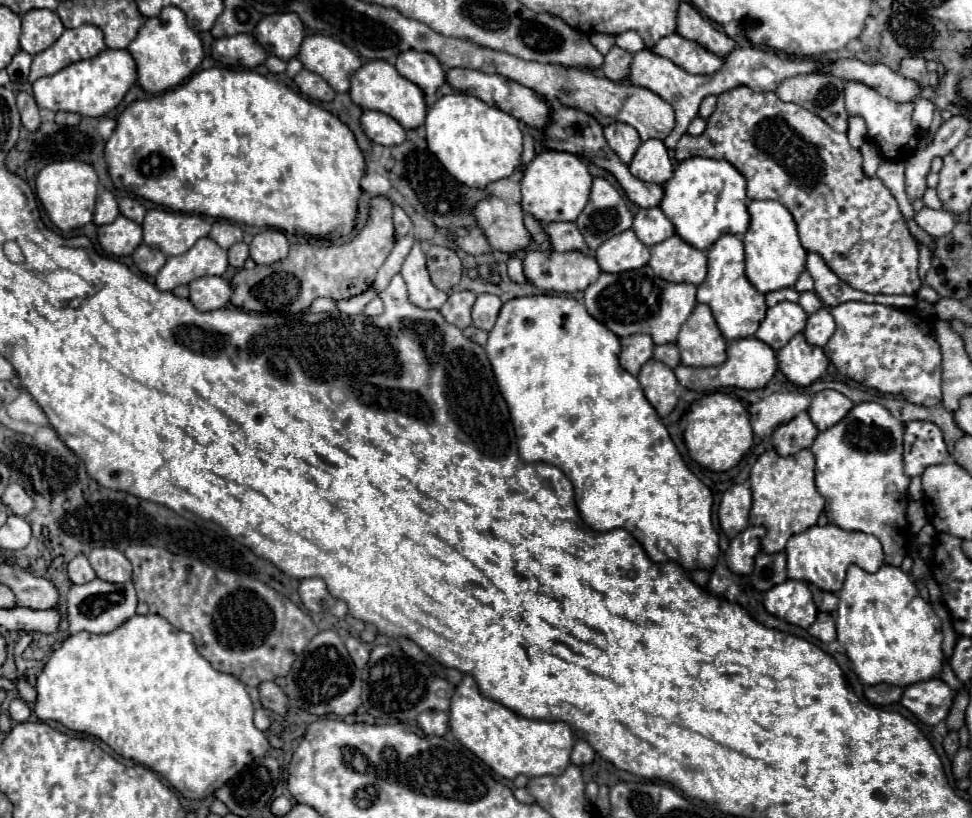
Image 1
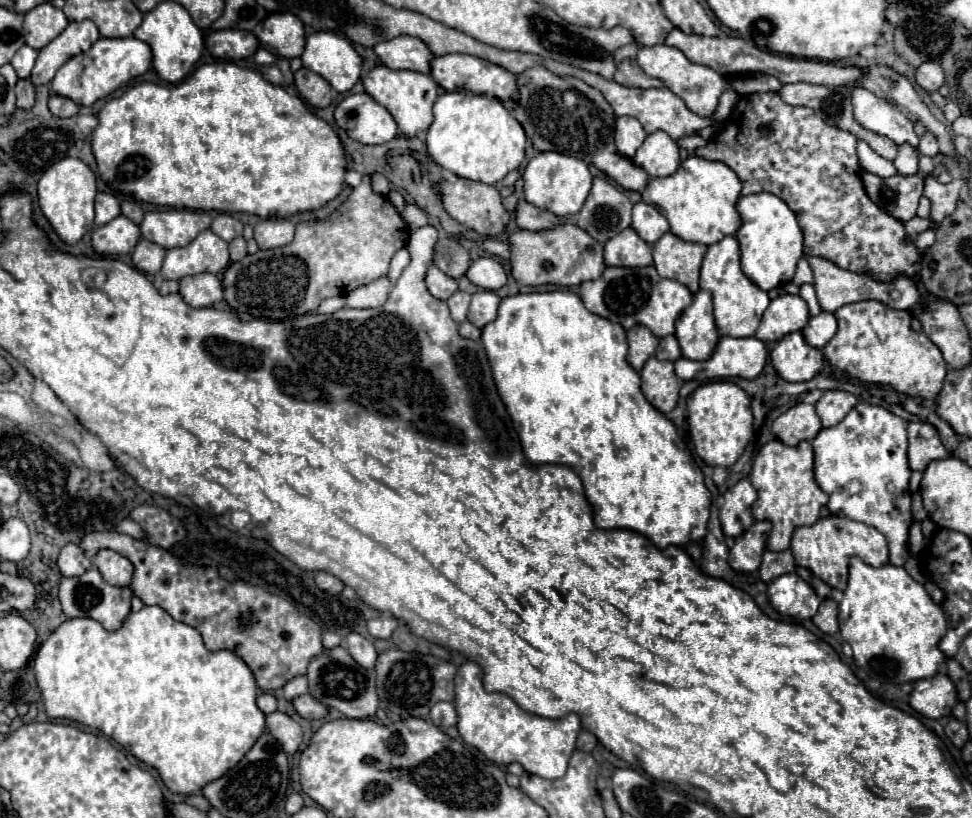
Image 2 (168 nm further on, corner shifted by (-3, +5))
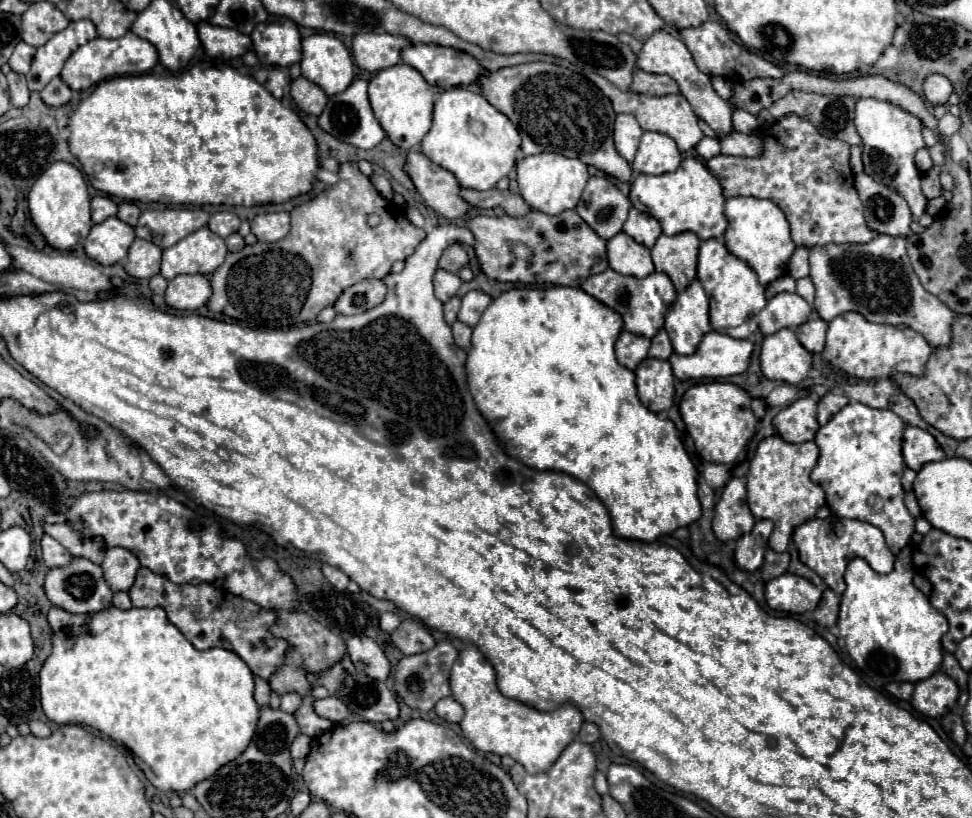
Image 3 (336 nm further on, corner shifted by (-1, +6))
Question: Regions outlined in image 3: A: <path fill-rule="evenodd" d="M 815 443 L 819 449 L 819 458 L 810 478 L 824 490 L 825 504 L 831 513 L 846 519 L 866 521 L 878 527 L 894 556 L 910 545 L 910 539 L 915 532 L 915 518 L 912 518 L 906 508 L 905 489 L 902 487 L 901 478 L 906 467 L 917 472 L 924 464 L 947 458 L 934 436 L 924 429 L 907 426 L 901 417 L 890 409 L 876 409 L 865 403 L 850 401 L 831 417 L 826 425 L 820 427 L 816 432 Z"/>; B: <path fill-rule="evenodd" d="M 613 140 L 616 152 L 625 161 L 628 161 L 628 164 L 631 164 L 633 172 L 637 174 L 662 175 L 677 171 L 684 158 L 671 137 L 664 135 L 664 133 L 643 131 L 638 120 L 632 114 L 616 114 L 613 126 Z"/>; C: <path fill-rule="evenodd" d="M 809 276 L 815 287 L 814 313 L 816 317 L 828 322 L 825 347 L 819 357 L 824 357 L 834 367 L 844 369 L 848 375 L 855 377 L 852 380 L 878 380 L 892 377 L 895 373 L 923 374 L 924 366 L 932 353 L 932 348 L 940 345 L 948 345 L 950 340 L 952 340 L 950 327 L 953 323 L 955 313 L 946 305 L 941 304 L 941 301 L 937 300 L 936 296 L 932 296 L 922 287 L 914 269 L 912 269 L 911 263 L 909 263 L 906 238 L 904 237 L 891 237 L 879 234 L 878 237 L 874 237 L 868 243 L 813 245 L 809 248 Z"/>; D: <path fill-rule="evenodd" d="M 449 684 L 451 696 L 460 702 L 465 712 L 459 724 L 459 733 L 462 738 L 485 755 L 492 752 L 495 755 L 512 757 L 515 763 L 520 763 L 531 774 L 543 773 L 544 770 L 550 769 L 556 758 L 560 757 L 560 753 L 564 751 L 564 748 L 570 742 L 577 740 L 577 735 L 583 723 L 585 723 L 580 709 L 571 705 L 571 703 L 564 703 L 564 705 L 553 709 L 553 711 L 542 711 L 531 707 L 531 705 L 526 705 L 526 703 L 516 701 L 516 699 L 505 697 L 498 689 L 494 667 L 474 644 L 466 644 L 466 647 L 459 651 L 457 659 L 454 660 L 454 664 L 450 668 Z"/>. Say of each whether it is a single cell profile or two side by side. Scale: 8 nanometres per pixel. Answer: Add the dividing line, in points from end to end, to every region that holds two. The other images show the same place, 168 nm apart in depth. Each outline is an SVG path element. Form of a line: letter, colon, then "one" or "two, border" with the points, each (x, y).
A: two, border (906, 425), (902, 434), (901, 444), (901, 454), (906, 466)
B: two, border (645, 132), (640, 138), (631, 163)
C: two, border (828, 323), (840, 314), (854, 311), (873, 323), (904, 325), (913, 328), (932, 347)
D: one

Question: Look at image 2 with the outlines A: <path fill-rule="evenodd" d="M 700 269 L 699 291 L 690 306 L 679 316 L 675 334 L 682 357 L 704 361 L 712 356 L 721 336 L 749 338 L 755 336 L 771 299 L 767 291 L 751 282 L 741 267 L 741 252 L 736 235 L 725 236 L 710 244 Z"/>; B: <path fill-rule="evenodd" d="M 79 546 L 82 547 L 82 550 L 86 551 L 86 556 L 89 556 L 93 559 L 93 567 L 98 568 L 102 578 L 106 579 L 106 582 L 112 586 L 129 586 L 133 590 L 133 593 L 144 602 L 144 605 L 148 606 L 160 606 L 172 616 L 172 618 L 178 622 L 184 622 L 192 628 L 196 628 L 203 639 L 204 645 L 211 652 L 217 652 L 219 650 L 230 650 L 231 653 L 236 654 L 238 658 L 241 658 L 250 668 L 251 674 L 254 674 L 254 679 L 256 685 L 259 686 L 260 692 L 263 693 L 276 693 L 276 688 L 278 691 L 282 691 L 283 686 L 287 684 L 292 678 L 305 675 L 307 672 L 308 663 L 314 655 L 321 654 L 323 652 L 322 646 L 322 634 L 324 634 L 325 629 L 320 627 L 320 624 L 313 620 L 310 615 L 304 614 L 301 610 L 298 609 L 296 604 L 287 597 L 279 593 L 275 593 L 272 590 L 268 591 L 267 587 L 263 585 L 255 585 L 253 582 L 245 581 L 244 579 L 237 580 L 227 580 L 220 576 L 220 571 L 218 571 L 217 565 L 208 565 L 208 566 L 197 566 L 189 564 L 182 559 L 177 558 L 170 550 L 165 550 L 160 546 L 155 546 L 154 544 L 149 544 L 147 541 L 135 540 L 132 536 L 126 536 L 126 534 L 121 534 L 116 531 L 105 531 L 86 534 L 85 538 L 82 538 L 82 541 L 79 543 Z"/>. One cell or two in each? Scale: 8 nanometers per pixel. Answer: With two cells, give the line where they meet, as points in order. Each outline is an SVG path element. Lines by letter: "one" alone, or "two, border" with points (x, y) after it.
A: two, border (699, 289), (705, 289), (712, 299), (714, 322), (721, 335)
B: two, border (91, 557), (104, 547), (121, 553), (133, 566), (129, 585)

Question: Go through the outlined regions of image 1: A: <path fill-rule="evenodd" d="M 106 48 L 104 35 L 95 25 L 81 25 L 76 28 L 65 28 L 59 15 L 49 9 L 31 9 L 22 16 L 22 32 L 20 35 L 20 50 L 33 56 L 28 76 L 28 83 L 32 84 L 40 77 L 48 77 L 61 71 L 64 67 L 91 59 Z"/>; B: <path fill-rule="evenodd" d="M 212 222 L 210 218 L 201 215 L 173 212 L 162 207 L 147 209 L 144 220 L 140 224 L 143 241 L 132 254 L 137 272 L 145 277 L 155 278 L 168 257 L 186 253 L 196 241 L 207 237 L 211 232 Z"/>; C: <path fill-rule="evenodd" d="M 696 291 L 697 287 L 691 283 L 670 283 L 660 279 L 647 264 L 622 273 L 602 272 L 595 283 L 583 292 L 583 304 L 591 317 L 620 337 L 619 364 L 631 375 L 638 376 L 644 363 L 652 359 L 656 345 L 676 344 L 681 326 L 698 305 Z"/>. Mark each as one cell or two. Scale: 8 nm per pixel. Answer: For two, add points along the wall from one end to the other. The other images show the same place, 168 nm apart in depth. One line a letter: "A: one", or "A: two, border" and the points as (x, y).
A: two, border (65, 28), (49, 46), (33, 56)
B: two, border (142, 244), (158, 248), (167, 257)
C: two, border (620, 338), (633, 333), (646, 333), (656, 344)

